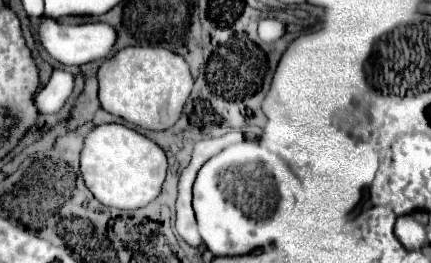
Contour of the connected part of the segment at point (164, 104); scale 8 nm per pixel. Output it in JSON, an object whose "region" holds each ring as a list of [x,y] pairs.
{"region":[[[126,47],[98,69],[98,83],[98,97],[108,113],[118,115],[142,129],[164,131],[180,119],[180,111],[184,109],[188,95],[192,93],[194,77],[184,57],[168,49]]]}

